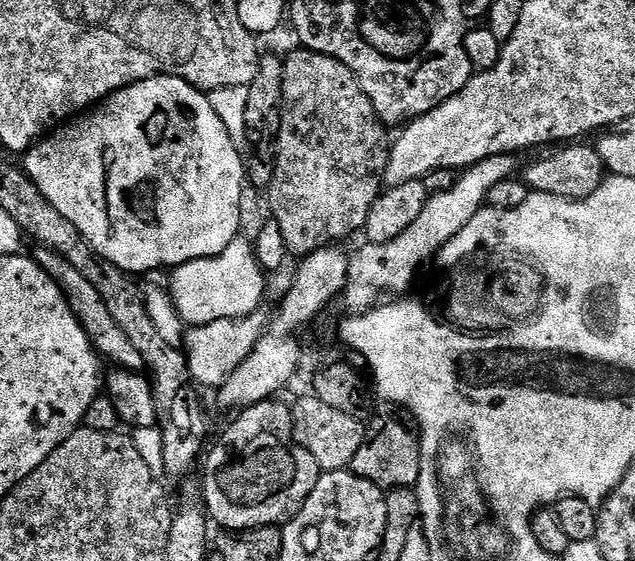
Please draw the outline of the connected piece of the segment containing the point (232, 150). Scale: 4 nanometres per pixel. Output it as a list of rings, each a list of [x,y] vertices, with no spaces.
[[[150,76],[117,90],[106,100],[94,105],[90,110],[66,121],[43,139],[31,145],[21,160],[21,167],[27,177],[41,190],[41,194],[52,206],[90,242],[97,254],[104,256],[113,266],[128,274],[155,272],[158,268],[174,270],[190,260],[204,260],[219,256],[237,239],[239,223],[243,220],[243,180],[245,184],[245,160],[239,157],[240,149],[230,140],[229,130],[225,128],[216,111],[210,106],[208,93],[200,92],[189,82],[176,76]]]

